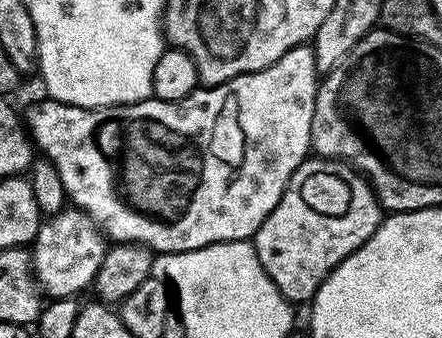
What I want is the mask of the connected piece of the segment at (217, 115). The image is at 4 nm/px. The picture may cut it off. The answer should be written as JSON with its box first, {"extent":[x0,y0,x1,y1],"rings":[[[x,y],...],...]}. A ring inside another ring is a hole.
{"extent":[23,45,319,253],"rings":[[[302,45],[291,49],[279,61],[275,61],[267,69],[255,71],[229,79],[225,83],[205,85],[192,91],[183,101],[163,101],[148,98],[138,103],[124,103],[121,107],[72,107],[60,103],[57,99],[42,97],[29,112],[24,112],[23,119],[27,124],[28,134],[35,144],[36,150],[41,151],[44,158],[59,173],[59,181],[63,181],[63,189],[68,202],[76,210],[89,215],[91,221],[101,229],[106,240],[113,243],[139,243],[154,253],[172,253],[174,251],[194,251],[203,249],[212,243],[230,243],[240,239],[252,240],[259,225],[279,205],[279,197],[283,197],[285,187],[291,181],[295,169],[304,163],[311,148],[311,121],[315,113],[315,97],[319,86],[317,62],[313,56],[313,48]]]}

